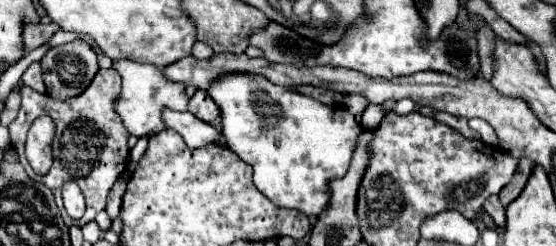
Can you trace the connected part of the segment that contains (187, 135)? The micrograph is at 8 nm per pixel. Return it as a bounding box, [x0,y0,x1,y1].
[163,109,221,149]

